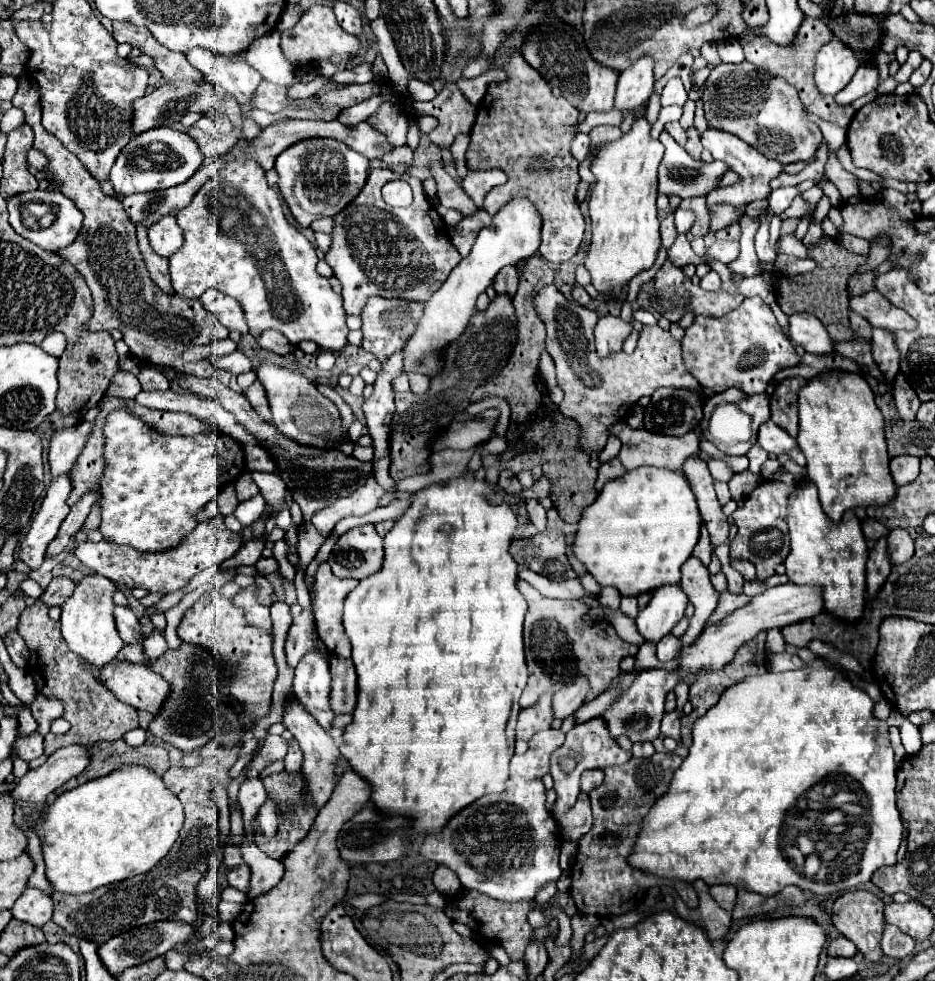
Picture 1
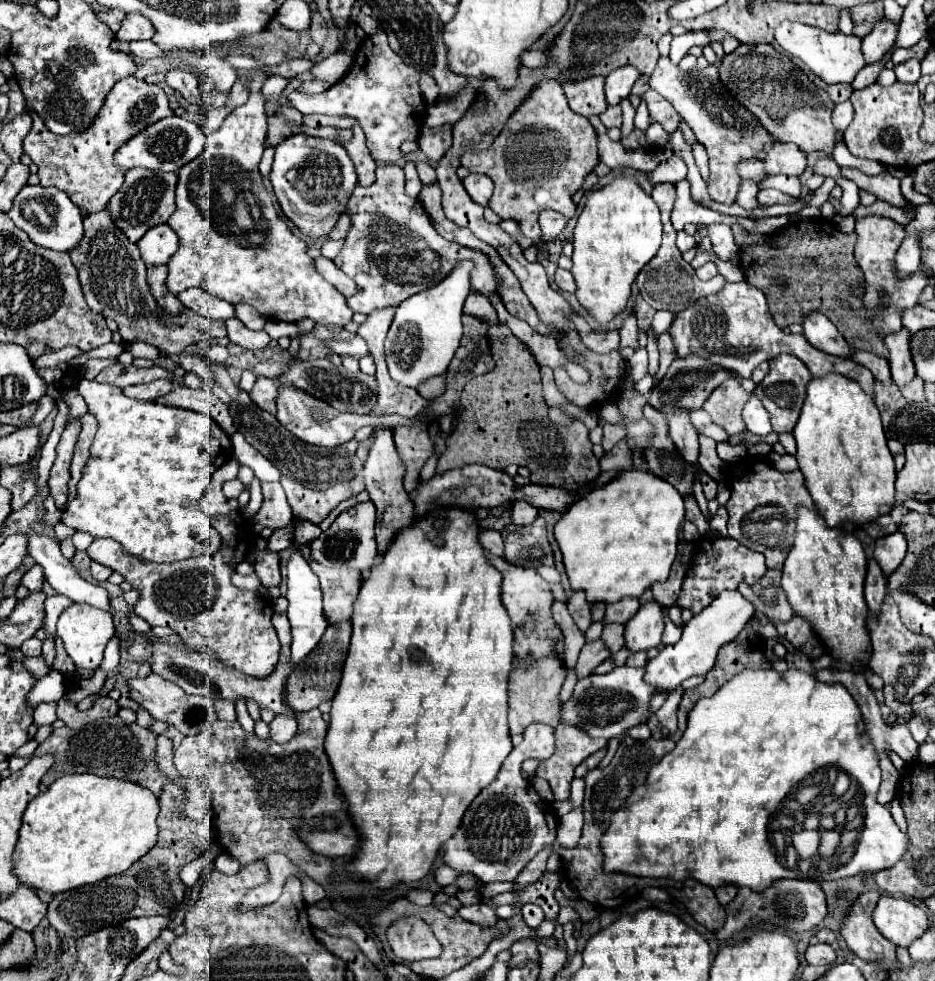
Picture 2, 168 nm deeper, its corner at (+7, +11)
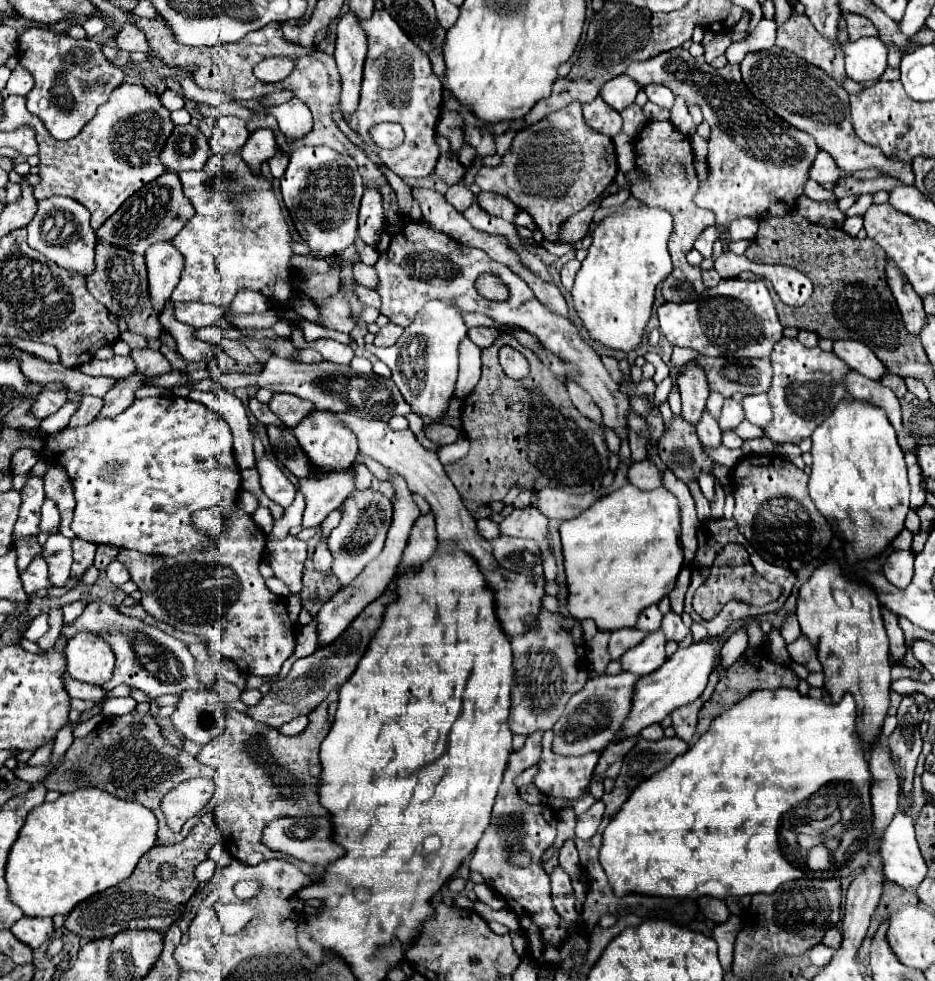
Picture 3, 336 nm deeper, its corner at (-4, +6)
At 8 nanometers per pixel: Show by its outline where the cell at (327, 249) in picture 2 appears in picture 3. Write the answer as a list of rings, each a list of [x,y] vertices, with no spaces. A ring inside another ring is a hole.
[[[352,261],[352,271],[354,271],[354,279],[360,283],[360,285],[366,285],[366,287],[372,287],[376,283],[374,279],[374,269],[370,265],[364,265],[362,261]]]

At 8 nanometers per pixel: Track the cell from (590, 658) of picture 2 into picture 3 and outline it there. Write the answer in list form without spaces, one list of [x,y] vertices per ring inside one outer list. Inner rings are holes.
[[[634,629],[612,631],[610,643],[608,643],[608,655],[612,657],[612,661],[616,661],[616,659],[620,659],[620,655],[624,655],[630,647],[634,647],[644,637],[646,637],[646,633],[640,633],[640,631],[634,631]]]

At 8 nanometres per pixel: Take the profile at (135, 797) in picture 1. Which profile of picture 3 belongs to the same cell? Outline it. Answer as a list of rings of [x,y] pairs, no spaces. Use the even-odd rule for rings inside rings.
[[[82,787],[72,793],[60,795],[52,803],[42,803],[28,813],[28,819],[10,851],[6,863],[6,881],[10,899],[30,917],[68,915],[76,903],[86,897],[114,887],[132,875],[140,857],[150,851],[158,841],[156,815],[138,801],[118,799],[98,787]]]

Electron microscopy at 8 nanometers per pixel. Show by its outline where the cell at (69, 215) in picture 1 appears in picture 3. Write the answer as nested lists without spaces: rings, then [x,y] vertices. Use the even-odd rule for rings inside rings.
[[[58,195],[38,201],[38,211],[26,229],[28,245],[46,255],[46,259],[52,259],[60,267],[78,271],[82,275],[90,275],[90,271],[94,271],[96,233],[90,227],[90,211],[78,201]]]

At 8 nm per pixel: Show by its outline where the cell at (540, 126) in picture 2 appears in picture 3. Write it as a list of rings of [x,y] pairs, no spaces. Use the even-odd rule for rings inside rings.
[[[568,103],[566,107],[544,117],[542,121],[518,131],[518,135],[512,141],[512,147],[502,157],[502,163],[496,167],[482,167],[474,183],[484,191],[494,191],[512,199],[512,203],[516,203],[522,211],[532,215],[534,223],[544,235],[544,241],[556,241],[558,225],[568,217],[572,217],[574,213],[588,207],[614,181],[616,173],[618,163],[612,139],[594,129],[590,131],[590,127],[582,117],[580,103]]]

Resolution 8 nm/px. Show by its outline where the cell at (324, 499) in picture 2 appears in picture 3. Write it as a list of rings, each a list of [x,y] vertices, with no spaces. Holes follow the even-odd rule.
[[[298,491],[294,503],[284,511],[284,517],[280,521],[276,521],[274,529],[272,529],[272,537],[282,537],[286,535],[292,527],[298,527],[302,523],[302,513],[304,513],[304,495]]]

